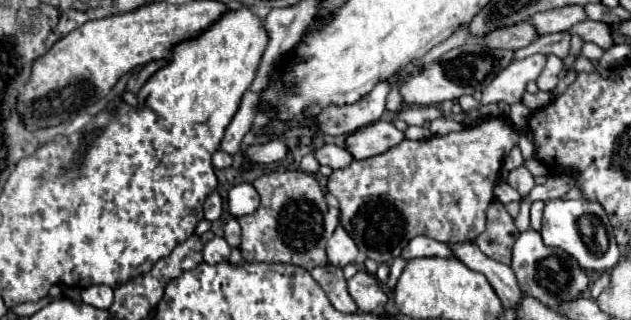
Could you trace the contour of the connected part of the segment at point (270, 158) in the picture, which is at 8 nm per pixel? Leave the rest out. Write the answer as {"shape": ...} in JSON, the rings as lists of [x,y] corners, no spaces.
{"shape":[[[273,139],[273,141],[267,141],[263,145],[251,145],[247,149],[247,157],[253,159],[255,163],[275,163],[275,161],[285,159],[287,151],[289,149],[287,149],[283,139]]]}

